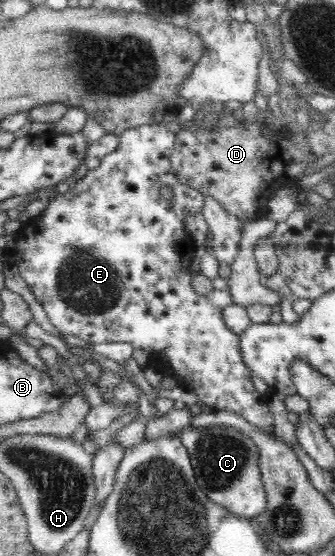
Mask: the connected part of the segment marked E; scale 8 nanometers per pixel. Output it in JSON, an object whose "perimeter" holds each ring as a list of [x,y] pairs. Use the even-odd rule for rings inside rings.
{"perimeter":[[[159,124],[139,125],[137,128],[129,128],[118,135],[119,144],[115,151],[105,155],[100,159],[97,168],[89,170],[83,178],[76,181],[70,186],[69,190],[56,196],[49,201],[47,207],[41,214],[34,219],[23,224],[19,232],[21,236],[17,238],[17,246],[23,246],[23,260],[17,264],[19,266],[19,274],[26,282],[27,291],[35,294],[35,298],[43,305],[43,309],[47,313],[49,321],[62,335],[73,335],[83,339],[84,341],[103,344],[103,342],[130,342],[135,349],[143,349],[149,353],[150,360],[157,357],[159,359],[159,370],[165,376],[172,376],[176,384],[185,390],[193,390],[198,394],[198,400],[210,406],[215,411],[229,411],[237,413],[241,417],[257,427],[259,431],[267,435],[274,435],[274,419],[267,405],[267,397],[259,393],[253,381],[251,381],[251,370],[244,364],[241,348],[239,347],[240,336],[233,333],[223,321],[223,310],[215,308],[209,303],[209,298],[202,294],[195,293],[191,286],[191,263],[192,259],[199,249],[189,236],[185,229],[185,220],[189,214],[201,212],[204,196],[194,191],[190,186],[181,184],[176,176],[171,172],[170,156],[171,150],[175,146],[175,134],[165,126]],[[169,186],[173,195],[168,200],[161,196],[161,188]]]}

